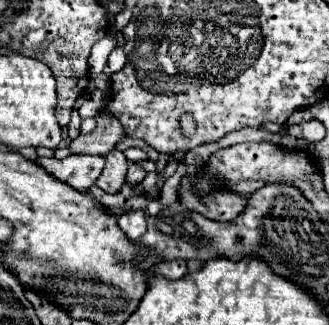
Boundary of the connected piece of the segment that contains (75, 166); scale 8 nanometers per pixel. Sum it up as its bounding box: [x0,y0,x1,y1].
[37,156,105,192]

